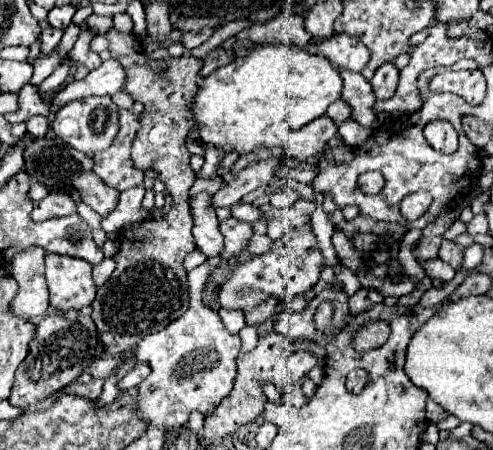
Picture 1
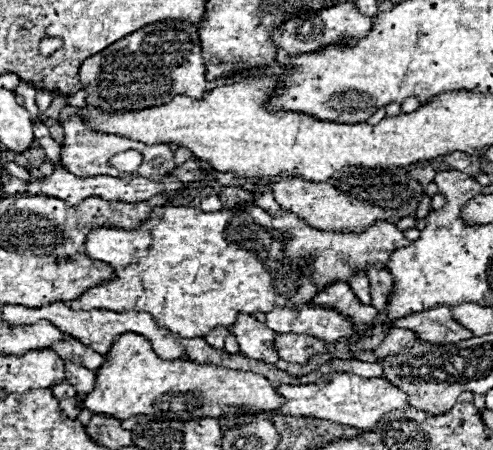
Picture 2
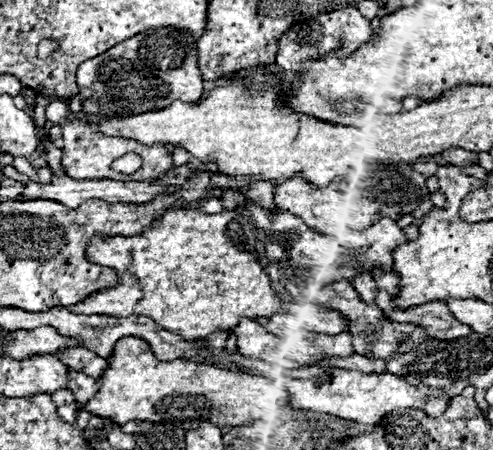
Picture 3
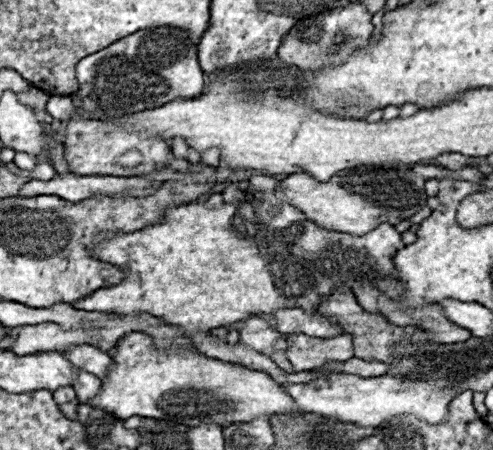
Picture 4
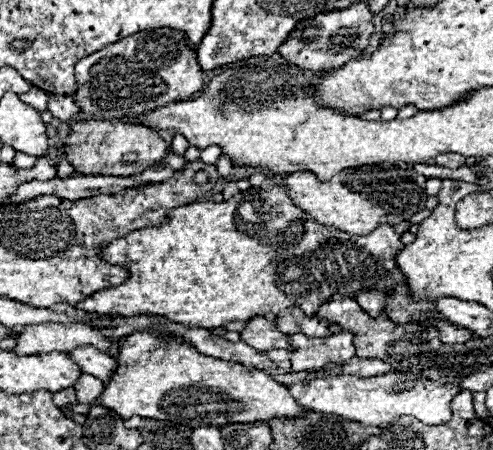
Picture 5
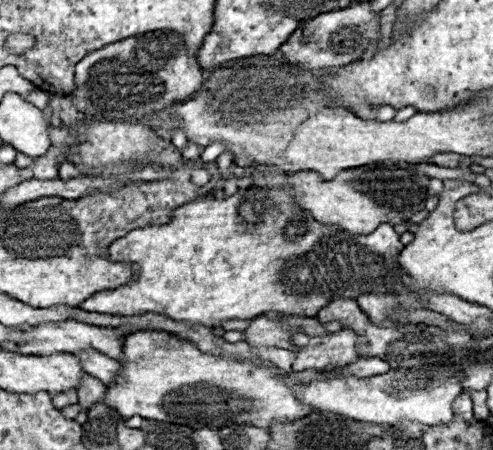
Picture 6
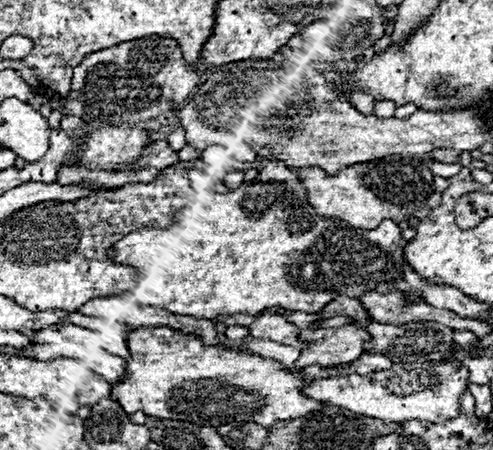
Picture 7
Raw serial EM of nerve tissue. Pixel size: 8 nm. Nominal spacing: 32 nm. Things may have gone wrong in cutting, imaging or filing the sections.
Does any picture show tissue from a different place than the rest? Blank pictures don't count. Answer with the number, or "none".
1

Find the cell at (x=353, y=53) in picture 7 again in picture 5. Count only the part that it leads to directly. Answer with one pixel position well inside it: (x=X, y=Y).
(x=330, y=40)

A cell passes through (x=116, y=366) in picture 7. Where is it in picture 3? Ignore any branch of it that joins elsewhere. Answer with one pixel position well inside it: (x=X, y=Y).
(x=79, y=359)

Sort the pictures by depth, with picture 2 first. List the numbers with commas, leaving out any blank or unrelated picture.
2, 3, 4, 5, 6, 7

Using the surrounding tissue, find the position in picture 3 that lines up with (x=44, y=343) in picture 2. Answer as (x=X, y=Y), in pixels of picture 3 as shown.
(x=43, y=347)

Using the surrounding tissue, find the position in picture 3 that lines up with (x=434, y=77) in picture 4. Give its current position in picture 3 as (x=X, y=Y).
(x=435, y=73)

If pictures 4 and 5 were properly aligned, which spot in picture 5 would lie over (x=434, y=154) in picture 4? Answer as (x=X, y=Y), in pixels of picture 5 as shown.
(x=434, y=154)

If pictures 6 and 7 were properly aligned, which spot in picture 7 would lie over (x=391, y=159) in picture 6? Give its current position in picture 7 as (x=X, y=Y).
(x=393, y=155)

